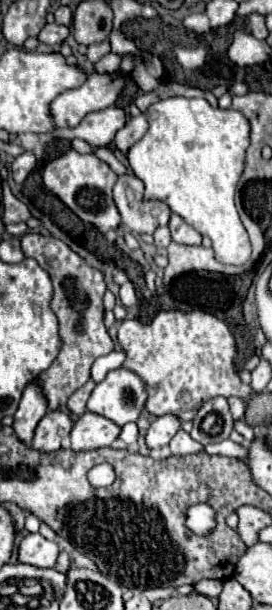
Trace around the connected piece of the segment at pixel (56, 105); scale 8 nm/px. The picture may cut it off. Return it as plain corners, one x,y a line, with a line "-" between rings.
120,69
112,73
92,73
82,87
64,91
54,99
50,109
54,123
58,123
58,127
76,127
84,115
114,105
128,77
130,75
124,75

